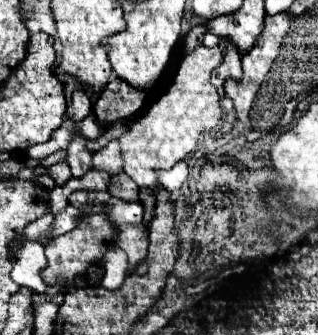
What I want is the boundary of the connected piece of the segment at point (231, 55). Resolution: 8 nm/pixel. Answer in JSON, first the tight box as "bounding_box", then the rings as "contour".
{"bounding_box":[214,38,242,94],"contour":[[[222,38],[220,44],[226,52],[222,66],[218,66],[214,70],[214,84],[218,86],[220,94],[222,94],[222,86],[226,80],[242,80],[242,68],[240,68],[240,54],[236,50],[236,46],[232,42],[228,42],[228,38]]]}

